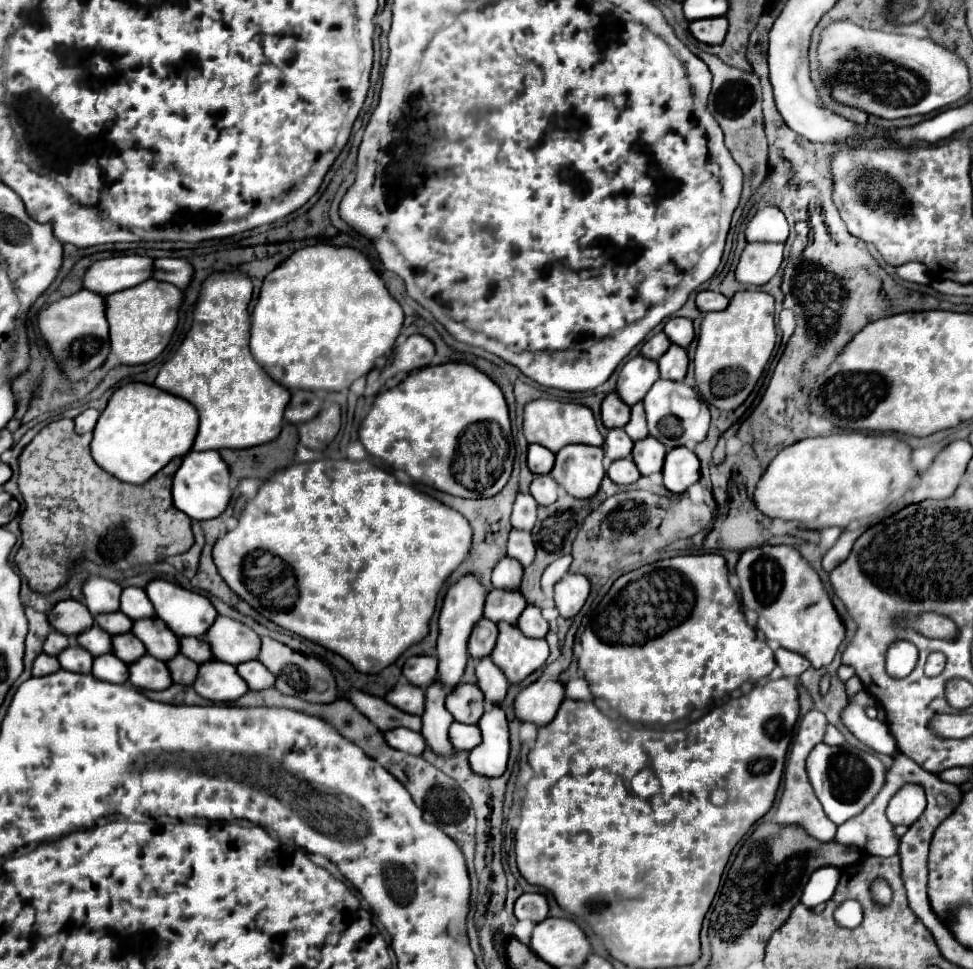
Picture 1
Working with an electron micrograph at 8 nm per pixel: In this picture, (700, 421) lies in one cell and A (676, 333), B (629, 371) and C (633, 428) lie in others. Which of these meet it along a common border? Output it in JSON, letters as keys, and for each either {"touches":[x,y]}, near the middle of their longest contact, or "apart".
{"A":"apart","B":{"touches":[650,388]},"C":{"touches":[645,417]}}

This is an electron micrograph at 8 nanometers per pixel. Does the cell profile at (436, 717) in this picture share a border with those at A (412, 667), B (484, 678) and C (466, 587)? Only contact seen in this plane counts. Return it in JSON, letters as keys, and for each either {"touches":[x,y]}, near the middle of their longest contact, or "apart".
{"A":{"touches":[432,682]},"B":"apart","C":{"touches":[443,683]}}

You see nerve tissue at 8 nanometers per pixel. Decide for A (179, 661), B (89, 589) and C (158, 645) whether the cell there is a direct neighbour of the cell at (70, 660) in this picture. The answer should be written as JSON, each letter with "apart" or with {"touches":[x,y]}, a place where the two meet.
{"A":"apart","B":"apart","C":"apart"}

